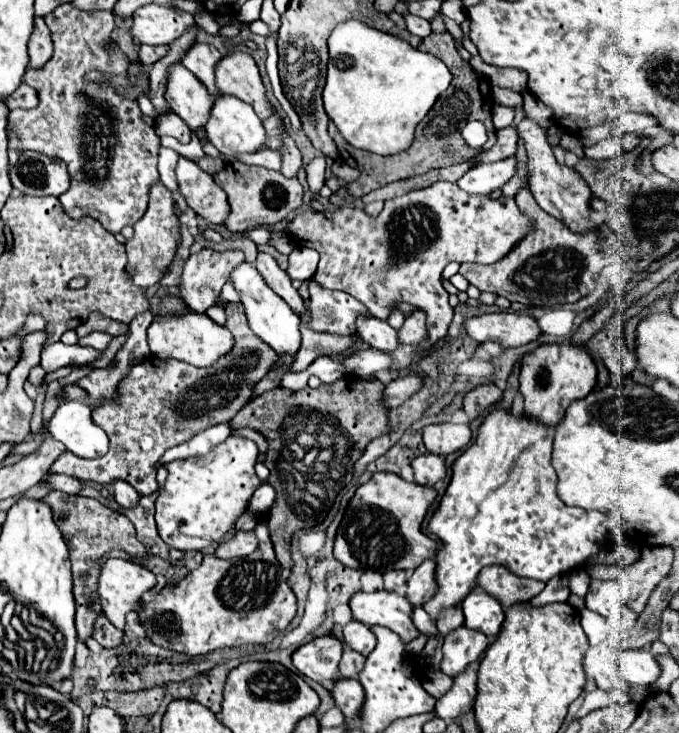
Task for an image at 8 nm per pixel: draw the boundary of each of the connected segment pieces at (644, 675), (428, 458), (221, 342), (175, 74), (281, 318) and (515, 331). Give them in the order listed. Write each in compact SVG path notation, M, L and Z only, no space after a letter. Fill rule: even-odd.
M622 651L618 657L618 671L630 685L652 685L660 677L660 665L650 651Z
M434 453L420 455L412 461L414 469L414 479L418 485L434 487L434 483L442 481L446 477L446 467L444 467L444 457L438 457Z
M164 295L162 297L162 315L156 317L152 321L152 325L148 327L150 351L158 359L178 359L178 361L186 361L194 367L210 367L216 359L220 359L222 355L232 351L234 337L230 335L230 331L226 327L214 323L204 313L200 313L200 315L190 313L190 315L182 315L182 317L170 317L172 311L178 311L178 309L184 309L184 307L186 305L174 295Z
M176 63L170 67L166 101L170 109L178 117L182 117L182 121L204 145L208 141L204 125L206 125L206 119L210 117L214 97L210 97L206 87L182 63Z
M240 263L234 271L232 271L232 283L236 287L236 291L242 297L242 305L246 307L246 315L248 315L248 323L250 329L264 341L268 343L276 353L278 359L274 361L274 367L282 365L282 357L290 355L296 357L298 347L300 347L300 317L288 307L288 303L278 297L262 279L262 275L258 273L258 269L252 263Z
M508 311L484 313L466 321L466 331L478 343L496 341L502 347L520 347L536 341L542 335L536 319Z

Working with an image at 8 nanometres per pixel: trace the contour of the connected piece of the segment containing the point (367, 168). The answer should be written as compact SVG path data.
M432 33L430 37L422 39L418 49L428 51L428 53L436 55L438 59L442 59L446 63L446 67L450 69L450 73L454 75L454 79L452 79L450 87L446 89L446 93L442 93L438 97L438 101L434 103L434 107L430 109L426 119L418 125L416 139L414 139L410 149L406 149L402 153L396 153L396 155L382 157L382 155L374 155L374 153L354 149L352 145L348 147L348 153L354 159L356 169L360 171L360 179L354 181L354 183L348 183L348 193L356 199L364 197L366 193L370 193L378 187L384 187L386 183L416 177L416 175L424 175L430 169L456 165L456 163L468 161L470 157L478 155L480 149L472 149L460 135L462 127L468 123L468 119L480 119L488 127L488 149L496 143L496 133L494 133L494 125L492 125L492 95L490 95L490 89L488 89L488 81L486 81L486 77L476 73L460 57L450 33Z

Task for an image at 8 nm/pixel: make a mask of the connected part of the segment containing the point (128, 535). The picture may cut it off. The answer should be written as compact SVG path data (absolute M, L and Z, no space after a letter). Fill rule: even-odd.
M52 491L42 499L50 509L54 511L54 523L58 525L62 537L66 539L70 547L70 563L72 563L72 577L74 577L74 597L76 597L76 629L80 641L86 643L86 639L92 637L94 631L94 619L102 613L102 605L98 603L98 575L100 575L100 561L102 557L108 557L110 551L126 551L128 555L140 559L142 567L150 569L154 575L164 575L168 583L176 583L174 567L170 561L164 561L156 555L150 555L142 543L136 539L134 525L118 511L112 511L110 507L102 505L100 501L82 497L82 495L66 495L60 491Z

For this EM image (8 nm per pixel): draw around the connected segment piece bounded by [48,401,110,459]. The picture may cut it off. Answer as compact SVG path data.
M64 401L50 419L48 431L62 443L74 443L74 449L84 449L86 459L102 457L108 451L108 435L92 421L86 403Z

